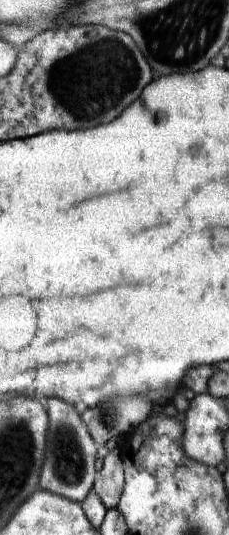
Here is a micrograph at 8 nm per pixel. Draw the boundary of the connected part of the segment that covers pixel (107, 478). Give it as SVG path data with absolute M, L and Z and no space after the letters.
M115 449L104 458L102 470L92 491L99 496L107 510L114 509L118 505L124 482L123 461L118 449Z

